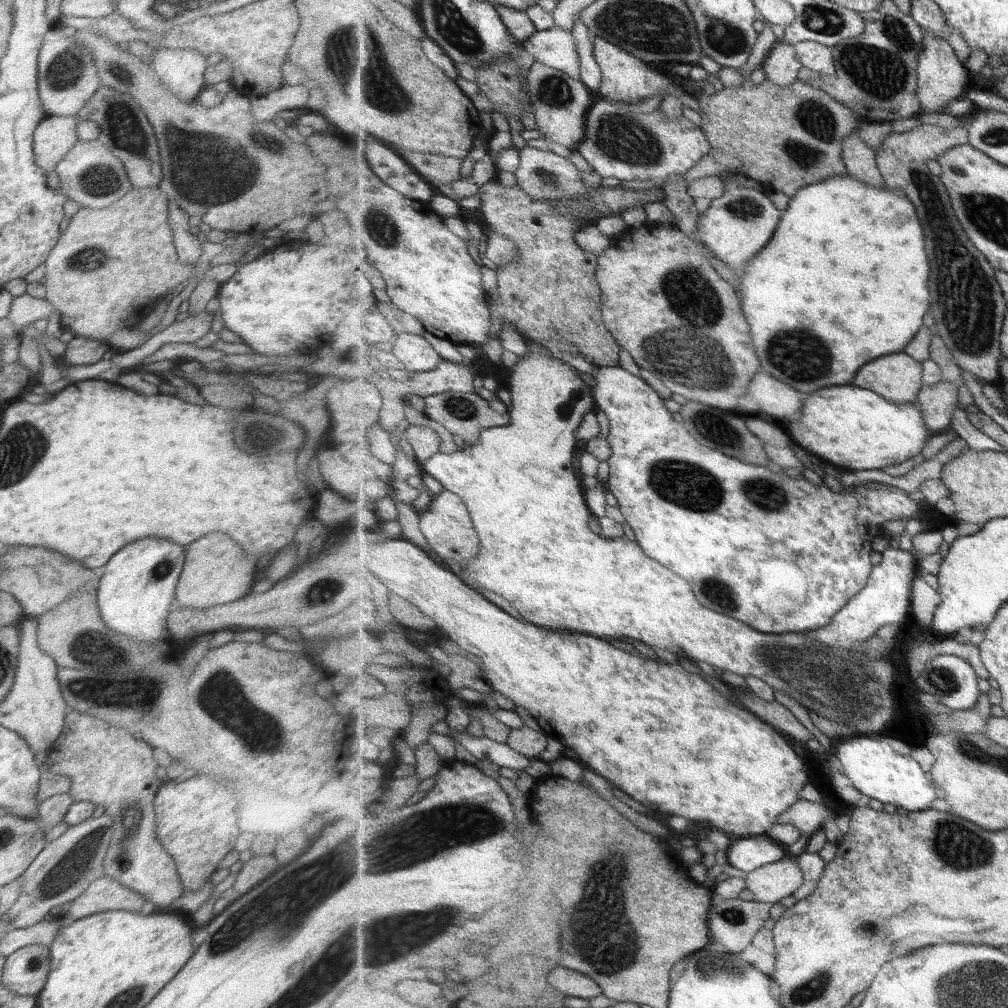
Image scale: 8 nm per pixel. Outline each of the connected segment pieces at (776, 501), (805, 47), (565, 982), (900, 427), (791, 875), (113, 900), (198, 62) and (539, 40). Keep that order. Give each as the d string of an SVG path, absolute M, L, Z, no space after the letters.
M600 367L597 375L594 375L597 384L593 386L593 392L598 409L602 409L608 416L611 431L607 441L613 449L613 454L608 459L611 466L611 477L608 482L610 490L619 500L619 506L626 515L627 522L635 532L638 544L652 557L659 560L668 568L684 576L686 580L692 580L692 586L696 588L696 596L700 596L702 604L708 604L708 608L716 609L716 612L724 612L726 616L736 616L738 620L744 620L746 624L752 624L752 628L760 628L760 632L802 632L812 631L827 627L834 622L840 610L844 610L848 603L868 586L875 565L872 564L872 552L874 552L874 540L884 536L882 524L886 520L901 520L902 518L917 518L921 505L919 496L906 493L903 489L876 484L872 489L858 488L858 494L836 494L830 488L822 488L812 484L810 480L802 478L788 478L773 472L768 466L750 464L750 462L738 460L734 456L728 456L724 452L712 450L704 444L700 444L688 428L674 418L674 414L668 410L664 398L648 384L630 374L628 370L618 367Z
M806 40L797 43L798 56L809 69L821 74L838 74L834 47L827 44Z
M564 965L553 970L549 975L549 982L558 990L562 990L570 996L578 996L578 998L591 1000L605 994L603 986L598 981Z
M836 386L836 388L824 388L820 392L814 392L806 400L803 418L790 426L790 436L800 446L804 446L808 452L818 454L841 469L858 470L880 470L886 466L902 464L918 454L924 452L926 444L935 435L927 428L926 417L923 416L924 408L920 402L908 404L896 404L888 401L886 397L871 389L858 386Z
M786 856L780 863L766 864L748 874L748 889L755 895L755 901L780 903L780 900L796 894L806 883L799 864L799 857Z
M102 876L90 883L86 891L72 901L69 910L57 917L56 921L63 926L98 912L140 912L145 903L146 900L138 892L126 888L118 880Z
M160 48L151 64L162 83L178 100L197 100L206 88L207 57L192 48Z
M556 26L550 30L538 31L523 43L523 47L537 62L560 69L581 80L582 56L573 30L562 30Z

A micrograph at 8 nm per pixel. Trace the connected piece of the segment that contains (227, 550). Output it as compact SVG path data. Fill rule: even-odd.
M210 532L208 536L202 536L202 540L186 546L185 558L186 564L178 580L175 599L182 608L206 610L218 604L234 602L242 598L256 582L256 567L252 562L255 559L222 532Z

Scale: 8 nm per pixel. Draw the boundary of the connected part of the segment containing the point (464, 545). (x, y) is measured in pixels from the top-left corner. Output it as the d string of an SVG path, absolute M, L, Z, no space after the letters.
M446 489L436 496L428 511L422 514L420 519L421 530L439 559L448 558L448 560L464 564L464 562L472 562L480 554L480 548L482 548L480 533L476 530L476 524L470 516L468 506L458 494Z

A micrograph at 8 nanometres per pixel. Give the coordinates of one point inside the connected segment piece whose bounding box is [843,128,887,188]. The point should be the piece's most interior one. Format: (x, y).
(861, 159)

